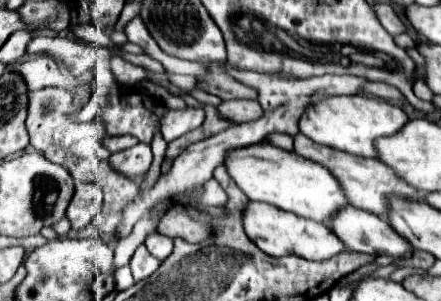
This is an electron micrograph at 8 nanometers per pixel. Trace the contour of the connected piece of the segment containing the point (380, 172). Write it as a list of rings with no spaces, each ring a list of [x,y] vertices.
[[[298,133],[294,135],[294,153],[312,159],[316,163],[322,163],[322,167],[326,167],[328,171],[332,171],[332,175],[338,179],[338,183],[342,183],[342,189],[346,189],[346,199],[350,199],[352,207],[370,211],[378,217],[388,213],[388,203],[386,203],[386,195],[400,195],[406,199],[424,199],[416,189],[412,189],[410,185],[406,185],[400,177],[396,177],[396,173],[380,163],[378,159],[366,159],[366,157],[356,157],[356,155],[346,155],[344,151],[334,151],[332,147],[322,147],[318,143],[314,143],[312,139],[306,139],[306,135]]]

